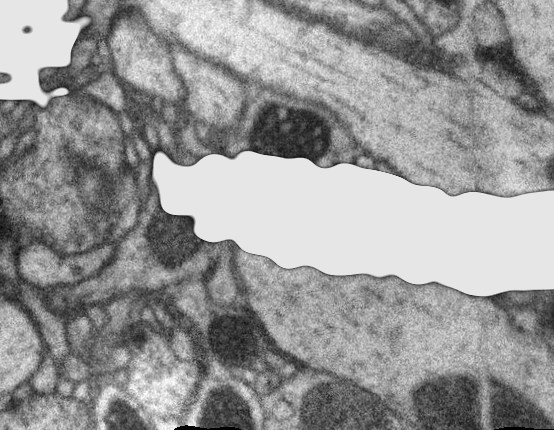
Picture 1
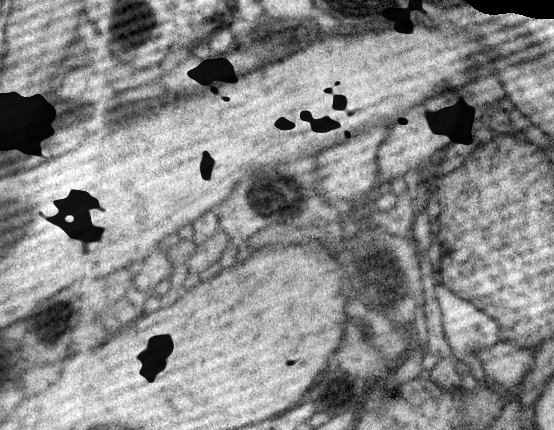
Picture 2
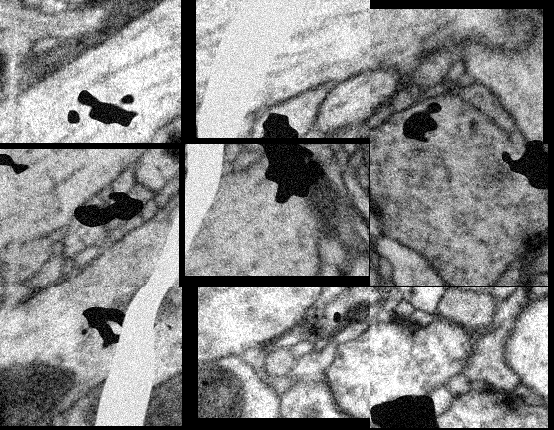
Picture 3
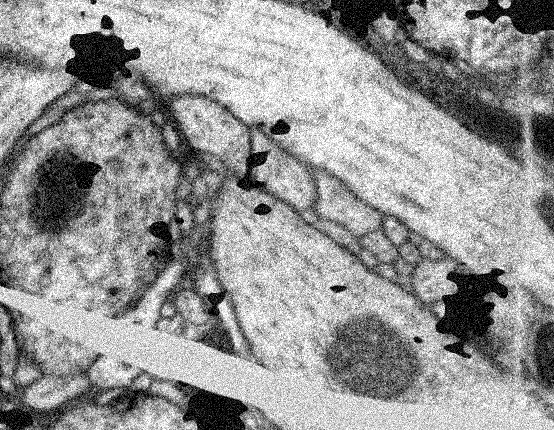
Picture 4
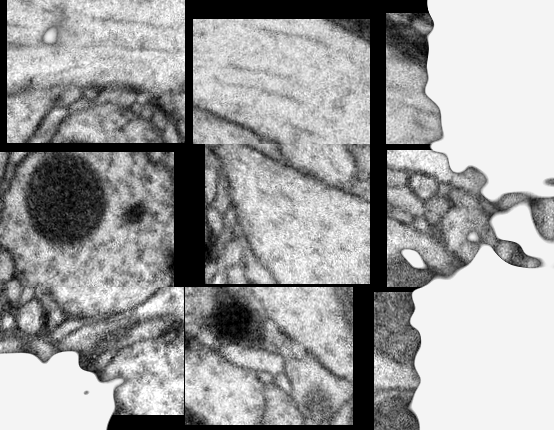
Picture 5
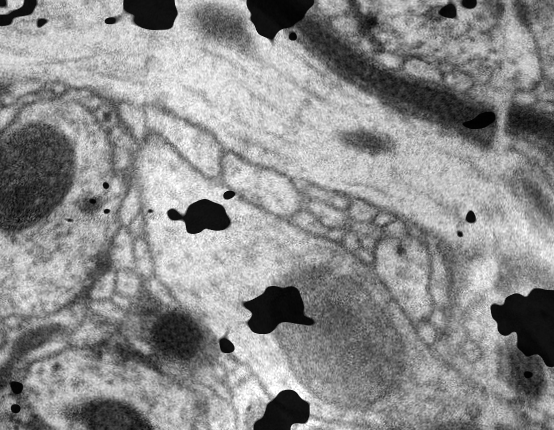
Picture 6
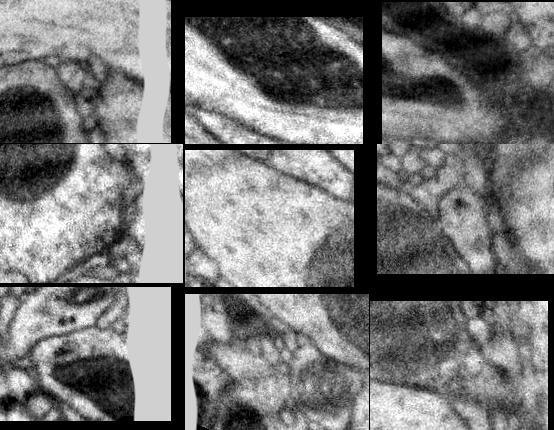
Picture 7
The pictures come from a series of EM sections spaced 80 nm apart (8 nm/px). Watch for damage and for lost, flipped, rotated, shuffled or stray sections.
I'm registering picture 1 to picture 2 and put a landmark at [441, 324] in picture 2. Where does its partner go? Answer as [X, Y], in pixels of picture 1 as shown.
[125, 264]

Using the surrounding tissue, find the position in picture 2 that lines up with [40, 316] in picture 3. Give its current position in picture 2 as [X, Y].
[118, 370]

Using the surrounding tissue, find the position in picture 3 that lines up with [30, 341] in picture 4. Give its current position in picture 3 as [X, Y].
[506, 270]

